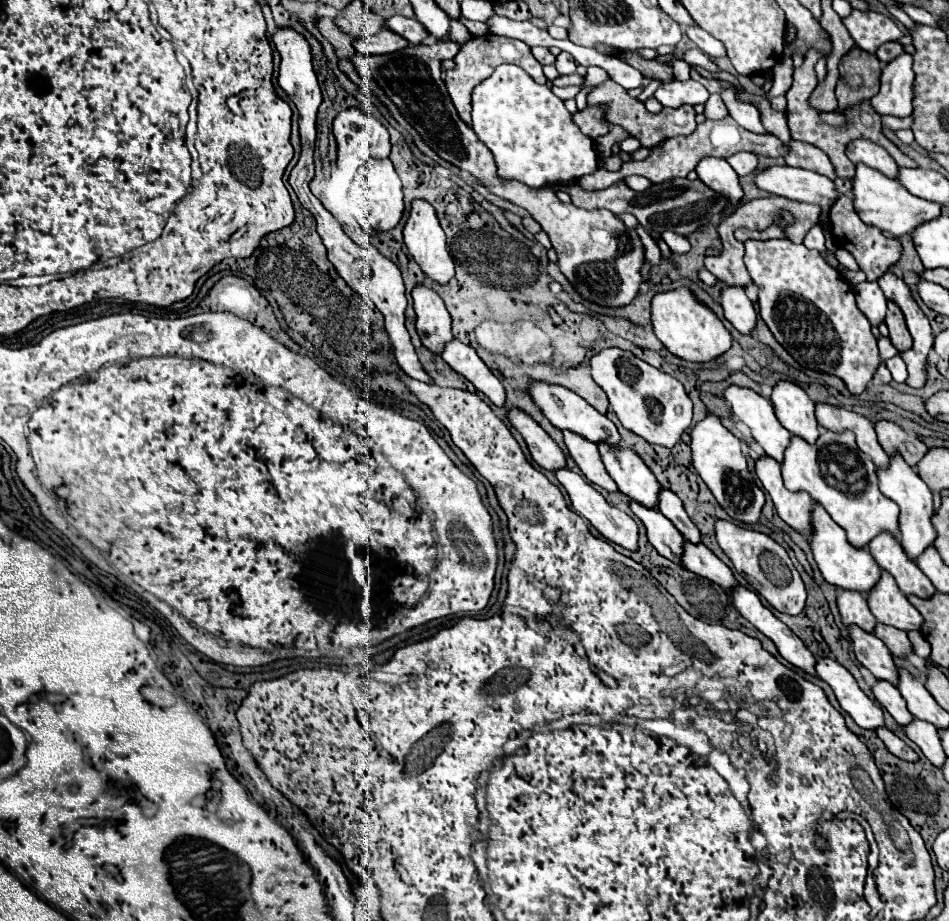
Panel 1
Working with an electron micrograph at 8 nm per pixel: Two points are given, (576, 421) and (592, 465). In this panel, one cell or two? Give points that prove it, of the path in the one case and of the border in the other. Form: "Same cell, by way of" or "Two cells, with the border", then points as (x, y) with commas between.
Two cells, with the border (563, 431), (574, 432), (574, 434), (577, 434), (578, 436), (581, 436), (582, 438), (585, 438), (586, 440), (589, 440), (590, 442), (599, 445)

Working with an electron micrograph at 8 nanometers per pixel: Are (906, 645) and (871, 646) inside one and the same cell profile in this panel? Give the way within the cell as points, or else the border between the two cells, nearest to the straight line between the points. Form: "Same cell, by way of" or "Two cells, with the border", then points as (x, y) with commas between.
Two cells, with the border (874, 633), (880, 640), (882, 640), (882, 642), (884, 642), (884, 644), (886, 644), (886, 646), (888, 646), (890, 652), (892, 653), (892, 656)

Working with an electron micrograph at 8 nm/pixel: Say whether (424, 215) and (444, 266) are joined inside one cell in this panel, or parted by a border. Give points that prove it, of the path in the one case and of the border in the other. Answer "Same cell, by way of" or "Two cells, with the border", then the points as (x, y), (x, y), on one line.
Same cell, by way of (430, 243)

